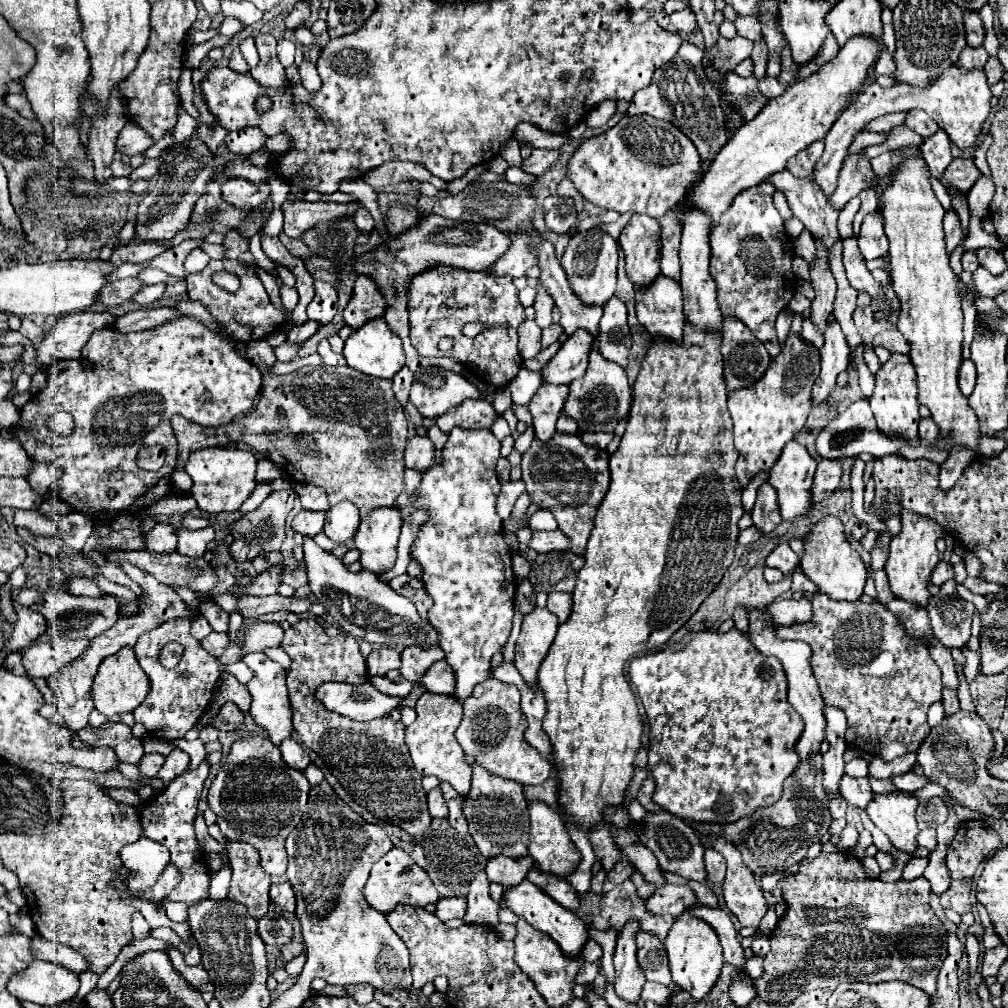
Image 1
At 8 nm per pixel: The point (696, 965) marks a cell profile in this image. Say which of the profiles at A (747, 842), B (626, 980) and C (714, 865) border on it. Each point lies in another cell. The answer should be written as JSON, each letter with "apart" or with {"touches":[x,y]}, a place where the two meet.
{"A":"apart","B":"apart","C":"apart"}

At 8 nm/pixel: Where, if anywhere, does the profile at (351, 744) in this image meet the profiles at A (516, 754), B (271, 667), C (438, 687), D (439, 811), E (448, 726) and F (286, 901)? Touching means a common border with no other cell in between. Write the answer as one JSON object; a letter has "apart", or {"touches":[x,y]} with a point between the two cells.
{"A":"apart","B":{"touches":[289,701]},"C":"apart","D":{"touches":[428,807]},"E":{"touches":[410,755]},"F":"apart"}

